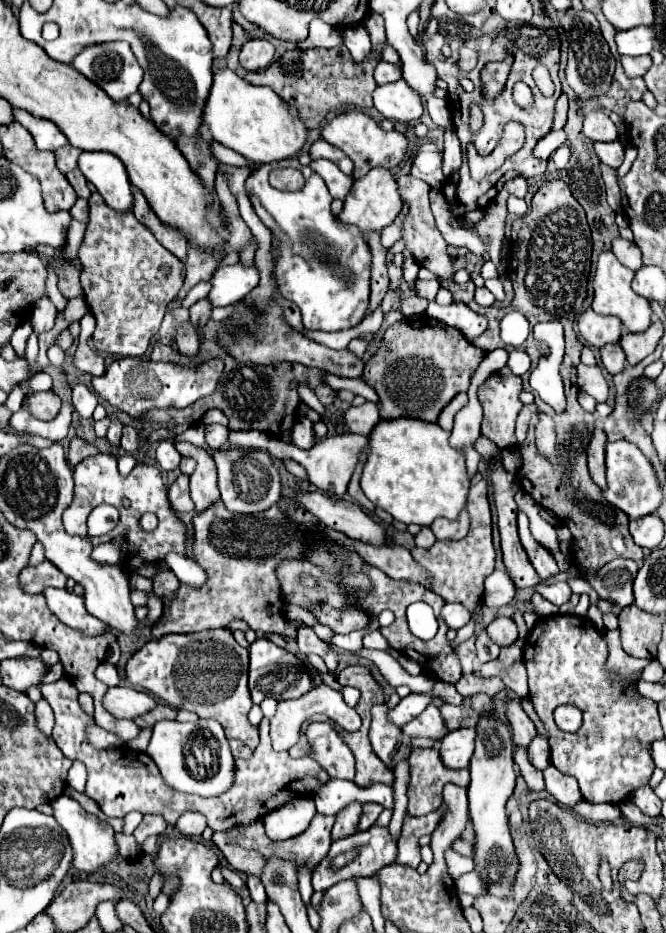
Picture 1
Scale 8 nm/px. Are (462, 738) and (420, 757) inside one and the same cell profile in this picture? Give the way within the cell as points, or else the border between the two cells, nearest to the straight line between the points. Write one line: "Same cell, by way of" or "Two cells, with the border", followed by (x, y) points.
Two cells, with the border (438, 746), (442, 764), (446, 768), (452, 770), (464, 768), (469, 769)

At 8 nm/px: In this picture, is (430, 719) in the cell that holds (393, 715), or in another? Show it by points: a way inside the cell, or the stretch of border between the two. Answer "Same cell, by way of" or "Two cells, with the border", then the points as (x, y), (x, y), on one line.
Two cells, with the border (402, 729), (408, 722), (410, 722), (410, 720), (413, 720), (414, 718), (416, 718), (416, 716), (419, 716), (431, 703), (434, 702)

